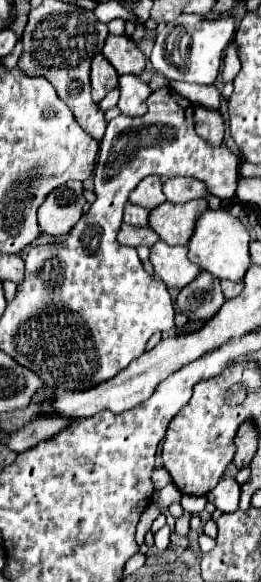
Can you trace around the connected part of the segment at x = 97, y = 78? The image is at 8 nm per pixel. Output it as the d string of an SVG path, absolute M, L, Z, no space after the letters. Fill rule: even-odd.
M96 55L92 59L90 70L91 94L96 103L100 103L108 91L112 91L118 85L118 73L108 63L104 55Z

